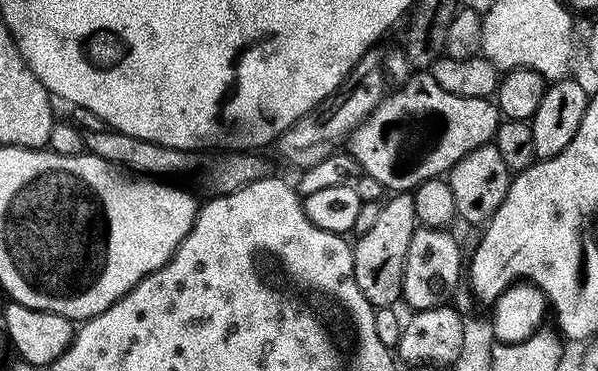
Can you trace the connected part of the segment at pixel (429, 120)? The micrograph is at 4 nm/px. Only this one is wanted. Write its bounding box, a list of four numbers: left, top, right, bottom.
[345,71,501,191]

